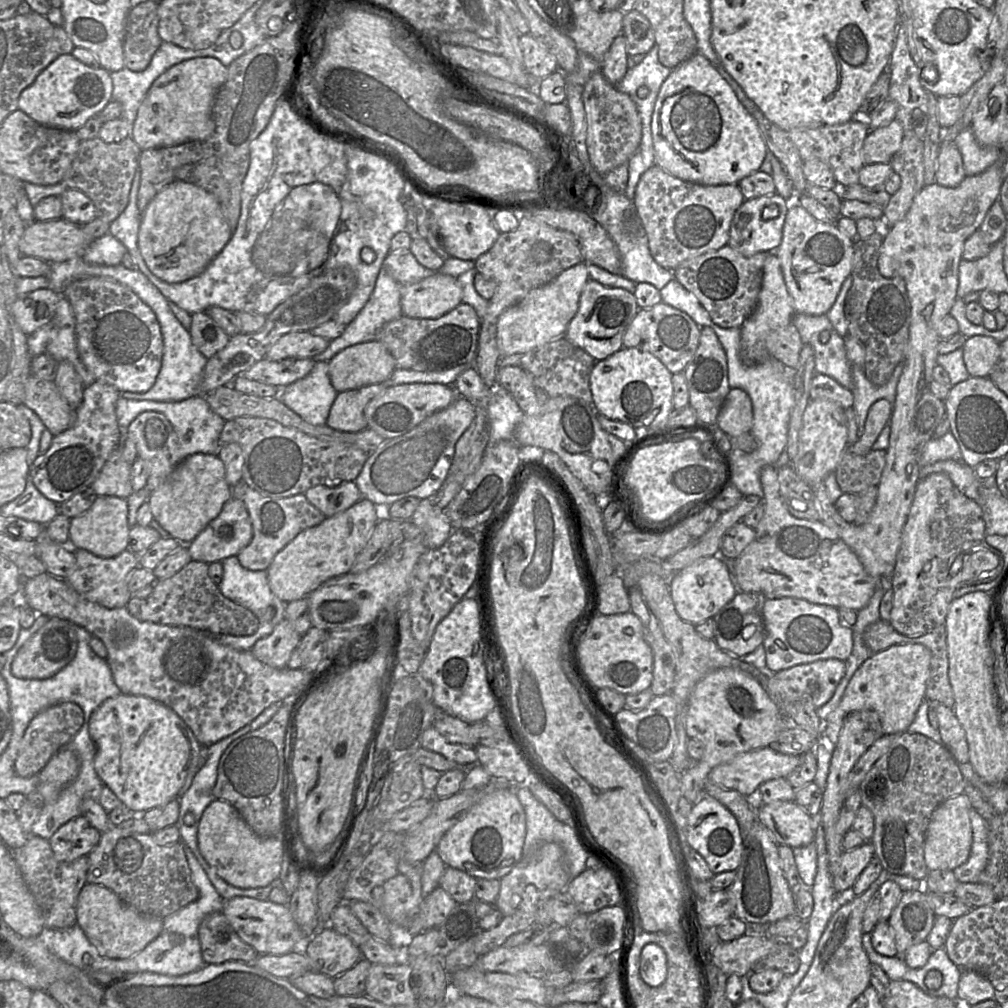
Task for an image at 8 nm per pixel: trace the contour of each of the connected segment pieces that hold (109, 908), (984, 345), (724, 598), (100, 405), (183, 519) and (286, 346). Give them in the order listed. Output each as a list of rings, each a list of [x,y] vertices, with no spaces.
[[[86,883],[81,889],[76,906],[77,924],[86,934],[98,953],[107,958],[125,959],[143,950],[159,936],[163,919],[144,916],[125,905],[110,889]]]
[[[972,336],[966,339],[963,359],[971,377],[989,377],[1000,356],[1000,343],[988,336]]]
[[[720,555],[699,558],[673,574],[669,590],[678,615],[694,626],[713,618],[739,591]]]
[[[99,381],[84,387],[82,402],[75,409],[73,426],[54,436],[47,452],[39,454],[31,466],[31,480],[44,497],[60,505],[91,486],[123,432],[116,416],[120,396],[121,392],[115,387]]]
[[[193,454],[184,459],[164,482],[151,492],[147,502],[153,519],[174,539],[189,544],[219,515],[224,504],[231,498],[232,492],[226,482],[225,467],[218,455]]]
[[[309,331],[292,332],[278,338],[267,352],[272,361],[285,359],[313,359],[324,352],[330,341]]]

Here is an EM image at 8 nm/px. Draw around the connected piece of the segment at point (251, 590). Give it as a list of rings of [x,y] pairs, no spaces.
[[[230,556],[222,561],[223,578],[218,585],[220,592],[233,602],[252,611],[258,619],[257,630],[251,636],[217,636],[219,641],[237,650],[251,650],[259,639],[269,636],[284,619],[286,603],[282,602],[270,589],[267,571],[251,571],[240,564],[237,556]]]

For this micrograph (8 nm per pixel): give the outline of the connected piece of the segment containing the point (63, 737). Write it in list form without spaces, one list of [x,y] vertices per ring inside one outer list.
[[[62,702],[37,713],[22,737],[14,763],[15,772],[23,778],[37,775],[58,750],[69,745],[82,727],[83,718],[83,710],[73,702]]]

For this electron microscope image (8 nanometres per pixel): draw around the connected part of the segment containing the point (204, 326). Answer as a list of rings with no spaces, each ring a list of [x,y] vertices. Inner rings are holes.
[[[205,312],[192,314],[189,333],[195,347],[207,359],[221,351],[231,339]]]

